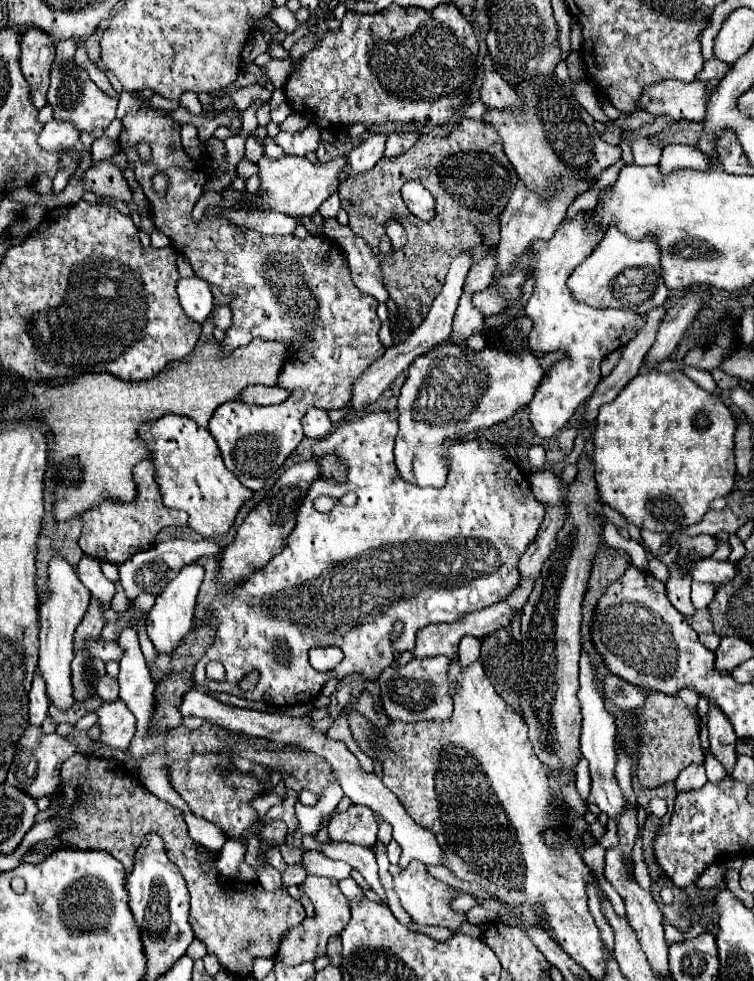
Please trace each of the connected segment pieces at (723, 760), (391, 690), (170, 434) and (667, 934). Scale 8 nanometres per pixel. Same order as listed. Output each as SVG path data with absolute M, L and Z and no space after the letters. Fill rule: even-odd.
M712 704L708 712L708 740L710 740L710 752L716 760L726 768L726 774L732 774L732 766L736 764L736 734L728 722L728 718Z
M432 656L424 660L410 660L406 666L386 668L380 678L380 696L384 702L384 710L390 720L402 722L418 722L418 720L444 720L452 716L452 696L448 686L448 666L450 658Z
M168 414L152 424L144 424L138 430L138 438L144 440L152 456L156 470L154 478L164 506L184 510L188 514L188 526L200 532L204 538L224 536L232 528L238 508L252 498L252 490L248 490L224 466L216 440L208 428L198 426L192 418Z
M668 918L662 920L662 926L664 926L664 940L668 940L670 946L676 944L676 942L692 940L692 938L694 938L694 934L690 934L690 932L680 932L678 928L674 928L674 926L668 922Z

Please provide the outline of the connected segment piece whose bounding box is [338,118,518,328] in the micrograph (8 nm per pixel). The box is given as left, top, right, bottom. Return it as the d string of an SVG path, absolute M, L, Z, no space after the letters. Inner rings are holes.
M462 118L460 124L454 124L454 128L448 136L438 138L432 134L422 134L418 138L418 142L404 154L394 156L394 158L382 158L372 170L364 172L364 174L350 172L348 178L340 184L338 194L340 194L342 208L350 216L350 228L354 234L362 236L372 246L376 258L382 262L384 284L390 292L390 298L400 308L402 316L410 322L410 328L416 328L426 318L426 314L432 306L432 300L436 298L436 294L440 292L440 288L444 284L450 262L462 250L470 250L474 254L474 262L478 262L488 254L490 246L500 240L500 214L502 214L504 206L508 204L508 198L510 198L516 182L518 182L518 174L516 174L514 166L508 162L496 130L488 124L484 124L482 120ZM408 180L420 180L436 198L436 216L432 218L432 222L418 220L402 202L400 188ZM388 218L396 218L408 232L406 246L400 250L394 250L392 258L384 258L378 252L378 238L386 234L384 222Z

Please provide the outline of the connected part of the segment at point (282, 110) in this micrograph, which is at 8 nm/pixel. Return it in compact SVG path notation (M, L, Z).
M282 102L282 104L278 104L276 108L272 108L272 112L270 112L270 118L272 118L272 122L276 122L276 124L282 124L282 122L288 118L288 114L290 114L290 106L288 106L286 102Z

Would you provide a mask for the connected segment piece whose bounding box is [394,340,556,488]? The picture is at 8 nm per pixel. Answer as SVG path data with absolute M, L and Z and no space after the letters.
M450 340L416 358L416 362L408 368L408 378L398 400L400 432L396 436L394 454L400 476L422 488L442 488L448 474L448 468L444 466L446 460L442 456L446 446L468 432L492 428L526 406L532 400L536 386L540 386L540 378L544 378L544 366L548 366L548 362L556 362L556 354L536 358L536 354L528 348L518 354L490 346L474 354Z

